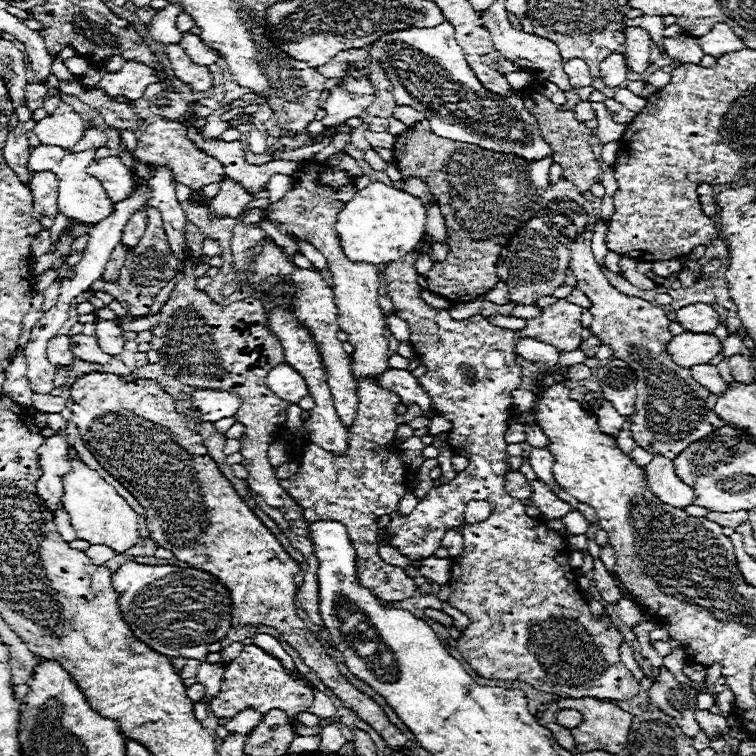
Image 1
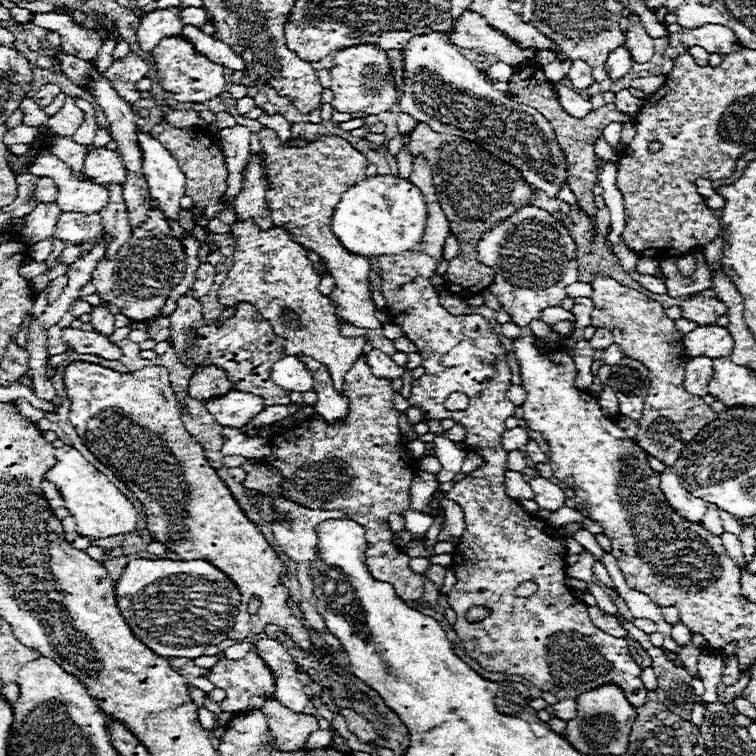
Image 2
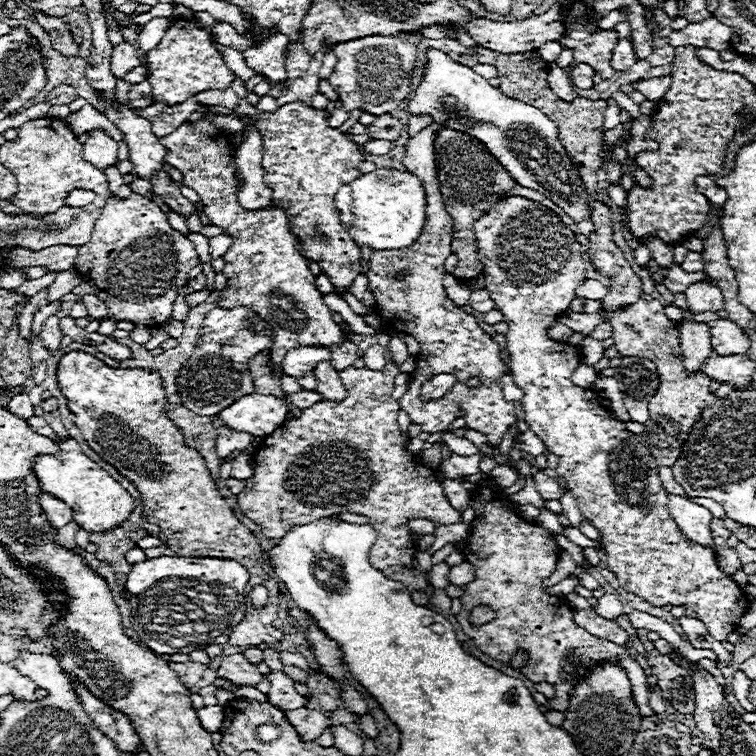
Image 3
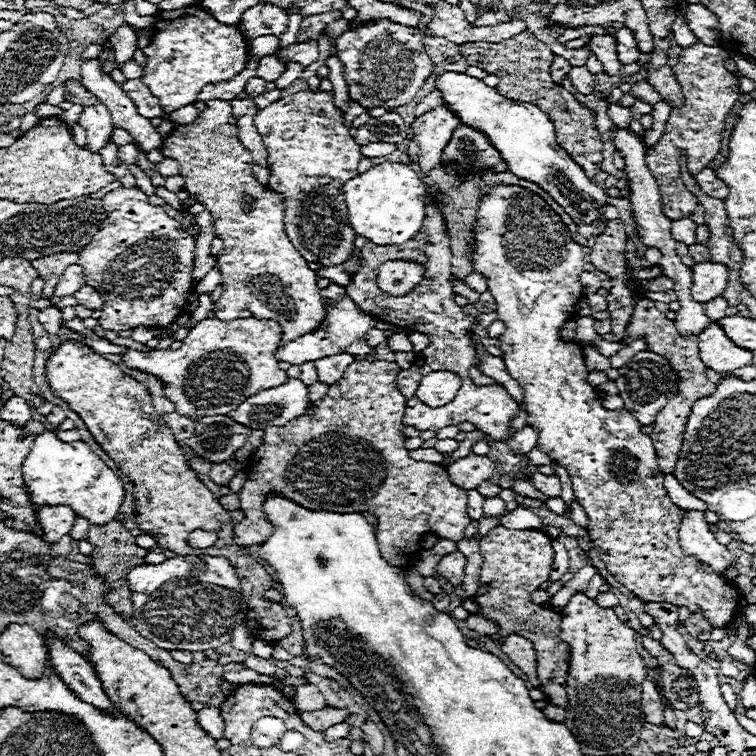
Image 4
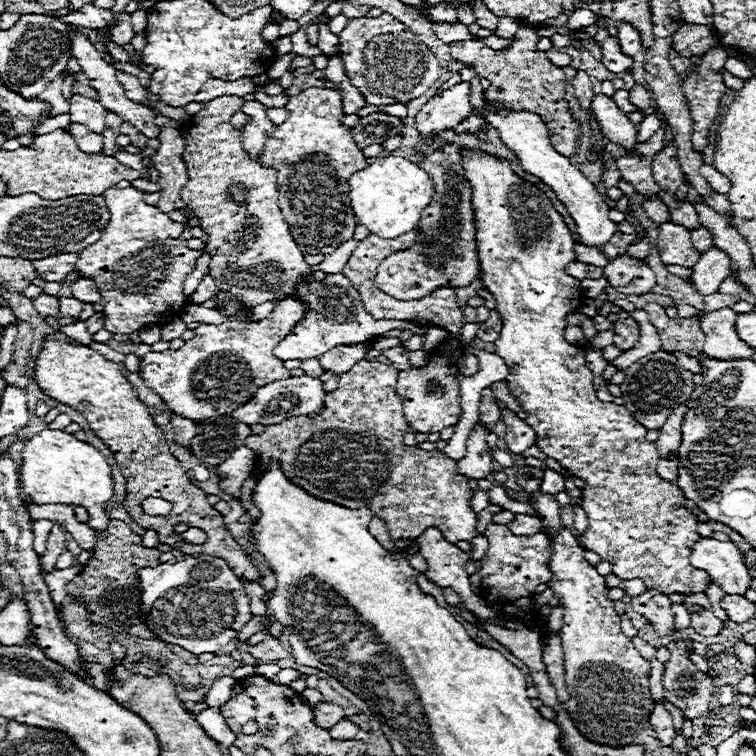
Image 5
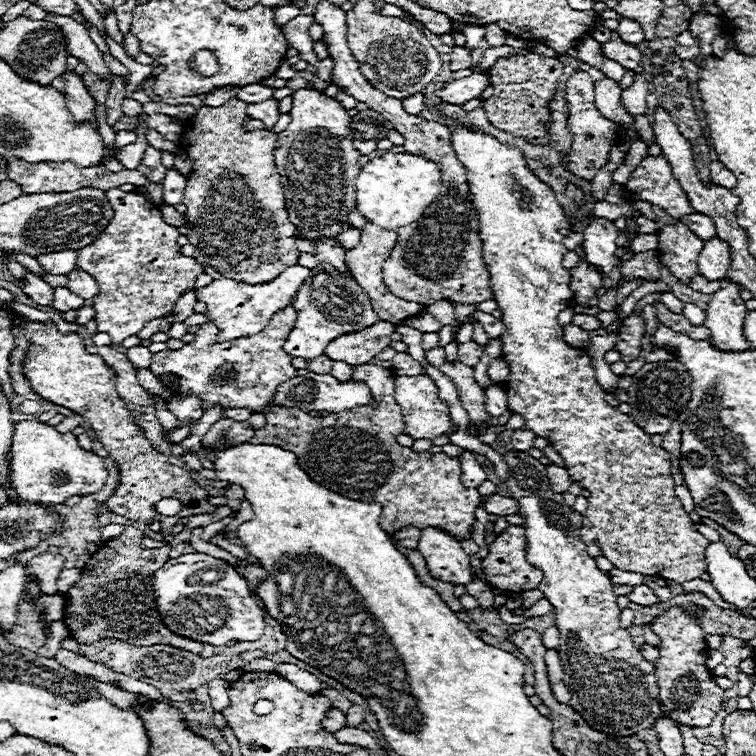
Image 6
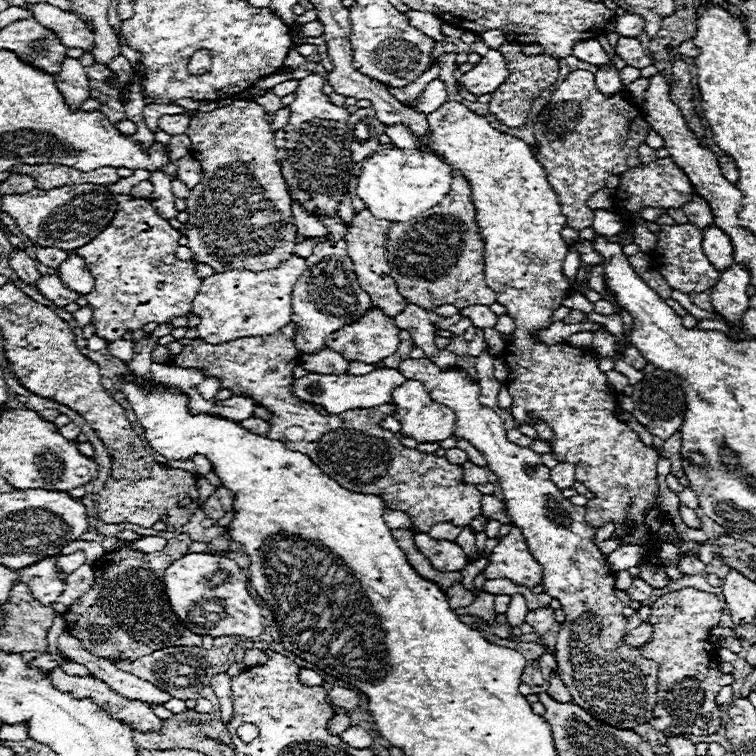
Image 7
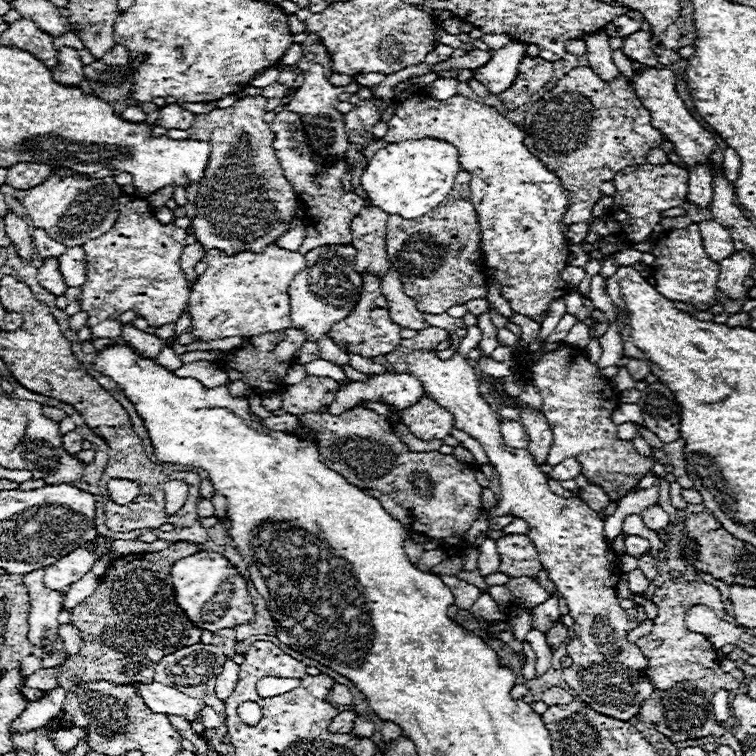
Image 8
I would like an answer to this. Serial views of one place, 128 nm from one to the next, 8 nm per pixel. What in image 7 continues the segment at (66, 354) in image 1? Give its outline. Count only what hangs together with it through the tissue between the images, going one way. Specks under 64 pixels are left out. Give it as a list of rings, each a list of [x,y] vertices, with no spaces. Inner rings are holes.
[[[12,248],[10,266],[20,276],[20,280],[26,282],[26,284],[36,284],[36,280],[40,278],[40,272],[36,270],[36,260],[28,252],[24,252],[20,248]]]

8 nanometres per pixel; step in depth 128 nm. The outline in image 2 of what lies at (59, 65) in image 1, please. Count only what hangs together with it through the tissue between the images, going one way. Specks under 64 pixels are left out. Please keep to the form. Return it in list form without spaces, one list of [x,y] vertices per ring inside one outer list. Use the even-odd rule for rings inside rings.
[[[58,12],[34,14],[32,22],[46,30],[58,32],[62,38],[64,50],[74,54],[80,60],[96,58],[100,46],[104,44],[104,36],[106,36],[106,30],[98,30],[98,32],[86,30],[84,26],[78,26],[76,22],[72,22],[68,14],[58,14]]]

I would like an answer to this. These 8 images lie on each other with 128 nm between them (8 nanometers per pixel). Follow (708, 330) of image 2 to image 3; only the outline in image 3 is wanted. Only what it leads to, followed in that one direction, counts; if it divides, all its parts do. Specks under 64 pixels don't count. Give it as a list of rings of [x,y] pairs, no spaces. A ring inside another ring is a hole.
[[[720,318],[714,322],[708,322],[708,326],[712,330],[712,348],[718,354],[746,354],[750,350],[752,340],[732,320]]]

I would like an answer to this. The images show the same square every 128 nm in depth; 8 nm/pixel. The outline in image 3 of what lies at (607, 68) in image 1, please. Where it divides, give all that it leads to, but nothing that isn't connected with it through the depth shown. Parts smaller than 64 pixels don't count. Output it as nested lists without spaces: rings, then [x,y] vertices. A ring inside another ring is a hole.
[[[620,38],[614,52],[612,52],[612,68],[614,70],[628,70],[636,62],[636,54],[632,48],[632,42],[628,38]]]

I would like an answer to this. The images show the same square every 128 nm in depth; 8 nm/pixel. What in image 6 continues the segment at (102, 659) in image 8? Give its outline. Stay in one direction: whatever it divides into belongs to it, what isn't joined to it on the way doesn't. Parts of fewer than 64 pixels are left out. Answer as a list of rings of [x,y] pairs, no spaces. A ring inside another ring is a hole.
[[[126,526],[126,532],[120,538],[104,542],[104,546],[90,556],[88,566],[82,568],[84,578],[80,578],[68,592],[64,604],[64,626],[70,630],[72,638],[82,644],[92,644],[100,638],[116,638],[132,646],[170,644],[200,654],[202,644],[170,632],[156,606],[152,584],[154,572],[168,562],[170,546],[148,550],[142,546],[142,538],[142,530]]]

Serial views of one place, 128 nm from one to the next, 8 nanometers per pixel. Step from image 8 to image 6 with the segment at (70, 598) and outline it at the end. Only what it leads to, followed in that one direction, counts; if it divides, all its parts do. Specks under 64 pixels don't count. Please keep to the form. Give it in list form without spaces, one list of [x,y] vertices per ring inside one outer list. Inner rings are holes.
[[[78,568],[62,570],[62,572],[60,572],[60,578],[58,578],[58,592],[68,594],[68,590],[70,590],[80,578],[82,578],[82,570],[78,570]]]

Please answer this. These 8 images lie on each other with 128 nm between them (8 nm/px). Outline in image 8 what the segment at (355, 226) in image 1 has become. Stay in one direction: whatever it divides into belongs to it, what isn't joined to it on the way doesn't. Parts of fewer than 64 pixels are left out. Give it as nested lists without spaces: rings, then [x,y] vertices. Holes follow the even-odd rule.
[[[418,138],[392,142],[380,148],[368,162],[362,174],[362,188],[372,204],[386,214],[400,214],[402,218],[418,218],[434,210],[452,190],[454,180],[462,166],[458,164],[460,152],[436,138]]]

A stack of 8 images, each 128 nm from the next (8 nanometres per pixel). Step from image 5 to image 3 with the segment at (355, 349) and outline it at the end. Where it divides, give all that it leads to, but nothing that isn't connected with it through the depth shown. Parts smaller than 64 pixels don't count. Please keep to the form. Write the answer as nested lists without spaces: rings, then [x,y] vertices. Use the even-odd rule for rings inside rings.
[[[330,360],[318,362],[318,366],[314,368],[314,376],[318,380],[318,392],[332,402],[340,402],[346,396],[346,388],[340,380],[340,372],[330,364]]]

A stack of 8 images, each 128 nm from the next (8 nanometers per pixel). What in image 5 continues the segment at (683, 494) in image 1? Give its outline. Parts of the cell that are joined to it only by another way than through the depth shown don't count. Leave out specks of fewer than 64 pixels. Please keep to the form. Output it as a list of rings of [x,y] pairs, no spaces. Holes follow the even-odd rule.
[[[702,538],[692,548],[692,564],[706,570],[708,576],[720,586],[728,596],[744,596],[752,584],[752,576],[744,566],[742,554],[734,542],[718,542],[712,538]]]

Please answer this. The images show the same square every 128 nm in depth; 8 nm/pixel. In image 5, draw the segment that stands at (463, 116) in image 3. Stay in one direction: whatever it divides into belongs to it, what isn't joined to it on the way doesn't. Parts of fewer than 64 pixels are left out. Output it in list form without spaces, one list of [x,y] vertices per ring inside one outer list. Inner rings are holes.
[[[484,108],[482,116],[498,130],[500,140],[518,156],[522,170],[538,176],[542,182],[546,182],[556,196],[562,200],[562,204],[568,208],[570,216],[576,222],[576,234],[580,236],[580,242],[586,246],[602,246],[616,234],[616,224],[608,218],[608,206],[604,202],[604,196],[596,190],[592,182],[588,182],[578,168],[574,168],[566,156],[558,154],[550,140],[548,140],[548,128],[540,120],[540,116],[532,112],[506,112],[506,110],[492,110]]]

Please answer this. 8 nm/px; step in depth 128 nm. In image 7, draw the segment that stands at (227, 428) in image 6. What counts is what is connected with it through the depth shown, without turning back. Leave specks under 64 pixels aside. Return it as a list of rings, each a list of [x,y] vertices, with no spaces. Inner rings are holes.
[[[248,418],[248,420],[242,420],[240,426],[246,426],[246,430],[252,430],[254,434],[268,434],[270,430],[270,422],[268,420],[262,420],[262,418]]]

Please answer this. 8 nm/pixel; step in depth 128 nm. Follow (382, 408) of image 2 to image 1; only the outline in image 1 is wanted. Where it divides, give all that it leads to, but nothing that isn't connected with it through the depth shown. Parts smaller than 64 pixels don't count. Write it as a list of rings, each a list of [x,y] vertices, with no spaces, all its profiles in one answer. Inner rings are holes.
[[[356,378],[358,410],[354,424],[350,426],[348,450],[340,456],[326,452],[314,442],[306,442],[296,458],[298,472],[282,482],[284,490],[300,506],[304,506],[304,518],[318,522],[322,518],[336,518],[348,526],[352,542],[356,542],[356,564],[360,570],[360,582],[370,590],[376,590],[386,602],[412,598],[418,590],[414,578],[406,576],[404,568],[392,566],[380,558],[380,528],[378,518],[398,510],[400,500],[406,494],[408,468],[402,462],[400,450],[394,446],[396,434],[396,406],[400,398],[370,378]]]

